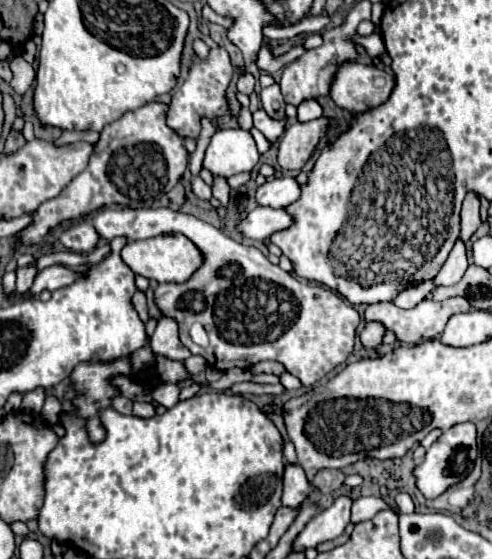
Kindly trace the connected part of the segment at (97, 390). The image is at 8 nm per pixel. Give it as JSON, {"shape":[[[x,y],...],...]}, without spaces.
{"shape":[[[119,357],[111,363],[79,363],[71,373],[73,389],[79,393],[79,397],[73,399],[73,405],[79,409],[77,415],[87,419],[87,431],[93,443],[103,441],[105,437],[99,423],[99,409],[111,407],[111,397],[119,395],[109,381],[117,373],[133,375],[127,357]]]}

